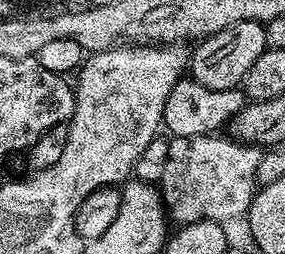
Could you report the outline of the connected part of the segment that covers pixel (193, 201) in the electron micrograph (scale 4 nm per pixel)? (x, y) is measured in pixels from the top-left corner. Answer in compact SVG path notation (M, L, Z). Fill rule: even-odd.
M226 134L208 136L173 137L166 148L166 161L162 164L162 202L166 215L181 226L205 220L239 220L250 211L250 203L258 179L256 166L260 166L261 147L243 144Z

